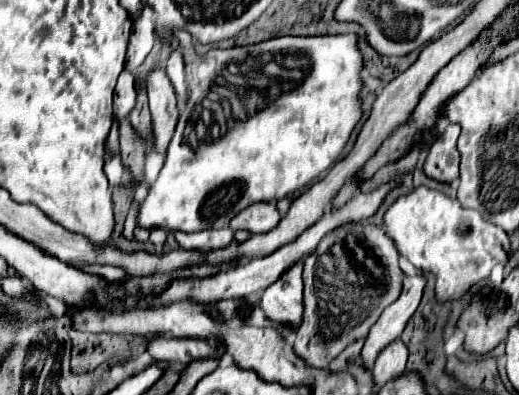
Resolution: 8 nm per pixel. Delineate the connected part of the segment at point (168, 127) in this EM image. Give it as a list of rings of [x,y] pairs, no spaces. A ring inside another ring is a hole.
[[[159,68],[147,76],[145,88],[149,94],[149,106],[151,106],[151,118],[153,118],[155,150],[165,156],[169,142],[173,138],[173,132],[175,132],[177,116],[179,116],[177,96],[175,96],[175,90],[163,68]]]

